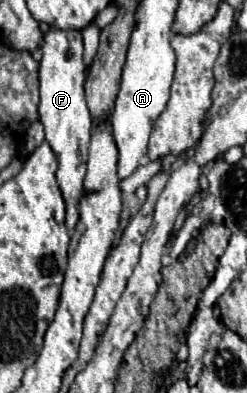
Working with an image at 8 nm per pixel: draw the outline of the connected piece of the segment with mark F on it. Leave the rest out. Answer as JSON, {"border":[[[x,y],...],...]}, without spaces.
{"border":[[[48,30],[42,42],[42,60],[40,60],[40,122],[44,124],[46,140],[58,156],[56,180],[66,200],[66,226],[72,230],[78,220],[78,198],[82,196],[88,146],[92,134],[92,118],[84,100],[84,80],[86,66],[82,60],[84,44],[80,30]]]}

